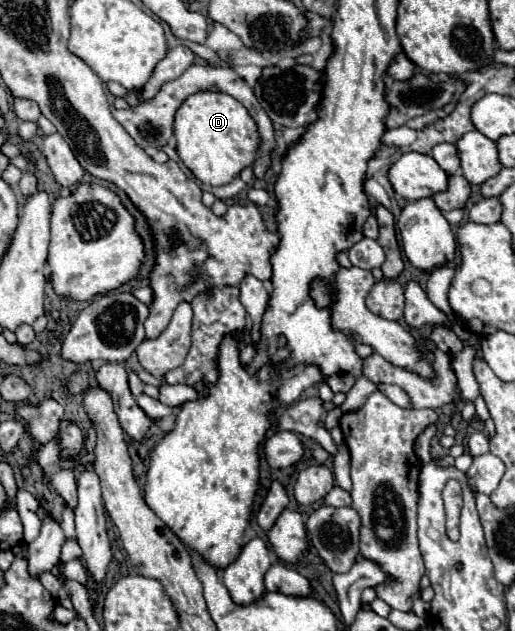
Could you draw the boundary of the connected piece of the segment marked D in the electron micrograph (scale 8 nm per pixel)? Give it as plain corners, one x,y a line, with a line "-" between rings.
219,91
189,95
175,113
173,133
179,159
205,185
227,185
257,157
259,135
255,121
237,99

